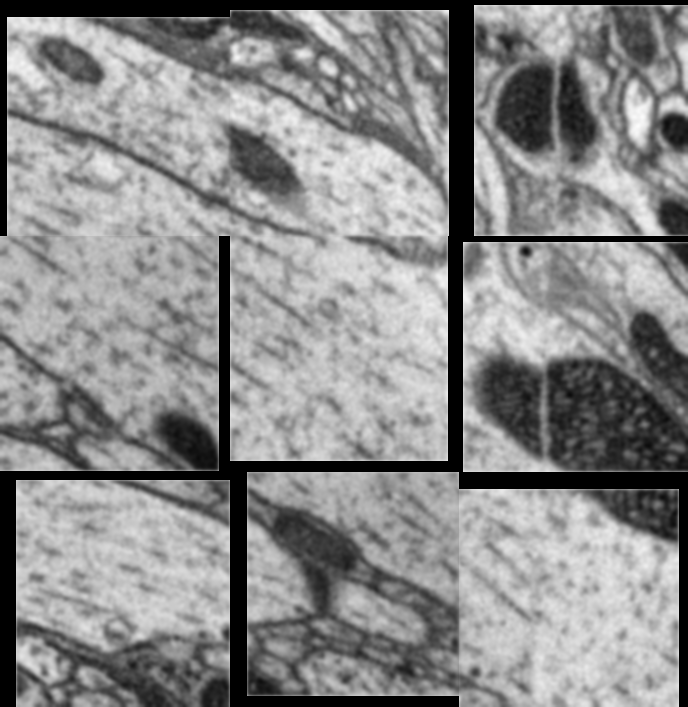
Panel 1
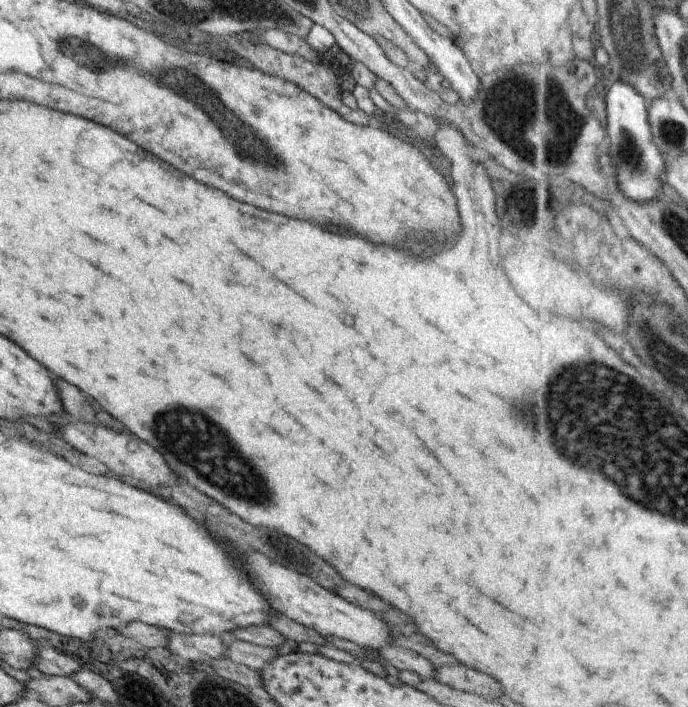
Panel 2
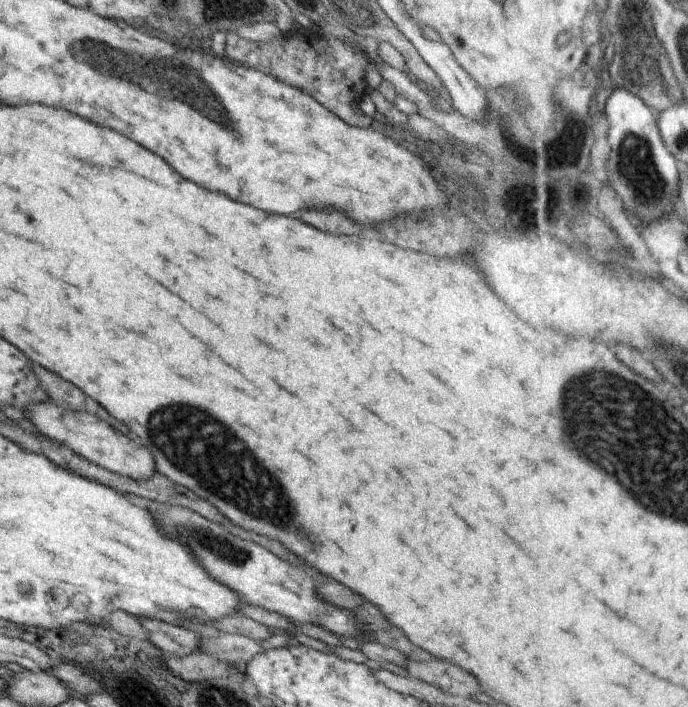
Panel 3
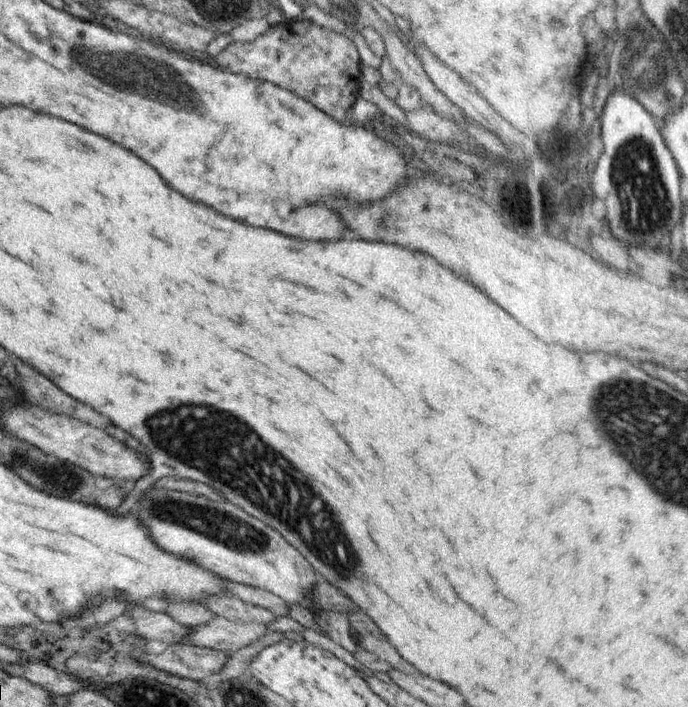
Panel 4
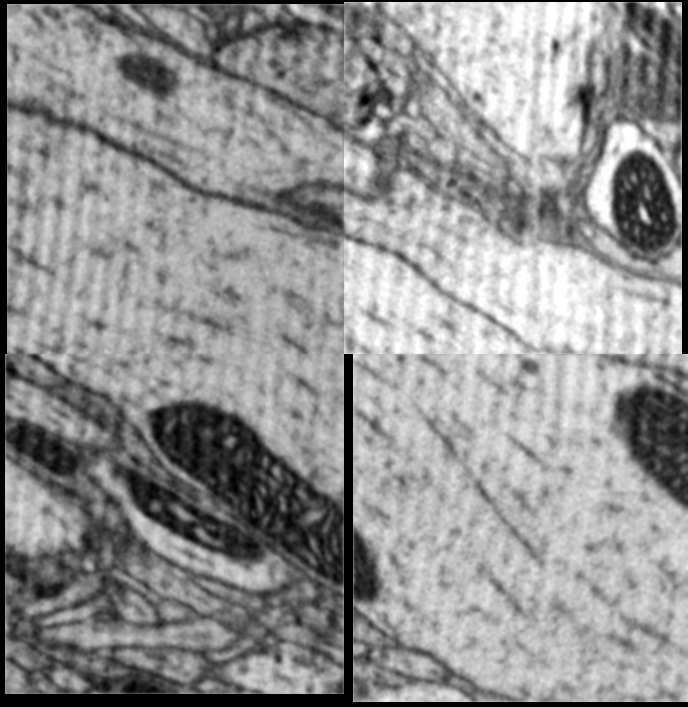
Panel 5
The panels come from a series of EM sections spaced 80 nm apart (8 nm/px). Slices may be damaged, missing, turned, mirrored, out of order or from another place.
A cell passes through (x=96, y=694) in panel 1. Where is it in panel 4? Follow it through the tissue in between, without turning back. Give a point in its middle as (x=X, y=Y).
(x=24, y=701)

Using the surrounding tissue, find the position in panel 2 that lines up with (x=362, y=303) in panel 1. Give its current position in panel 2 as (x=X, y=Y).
(x=373, y=314)

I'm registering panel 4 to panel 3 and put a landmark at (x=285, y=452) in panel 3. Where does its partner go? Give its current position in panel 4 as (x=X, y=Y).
(x=291, y=438)

